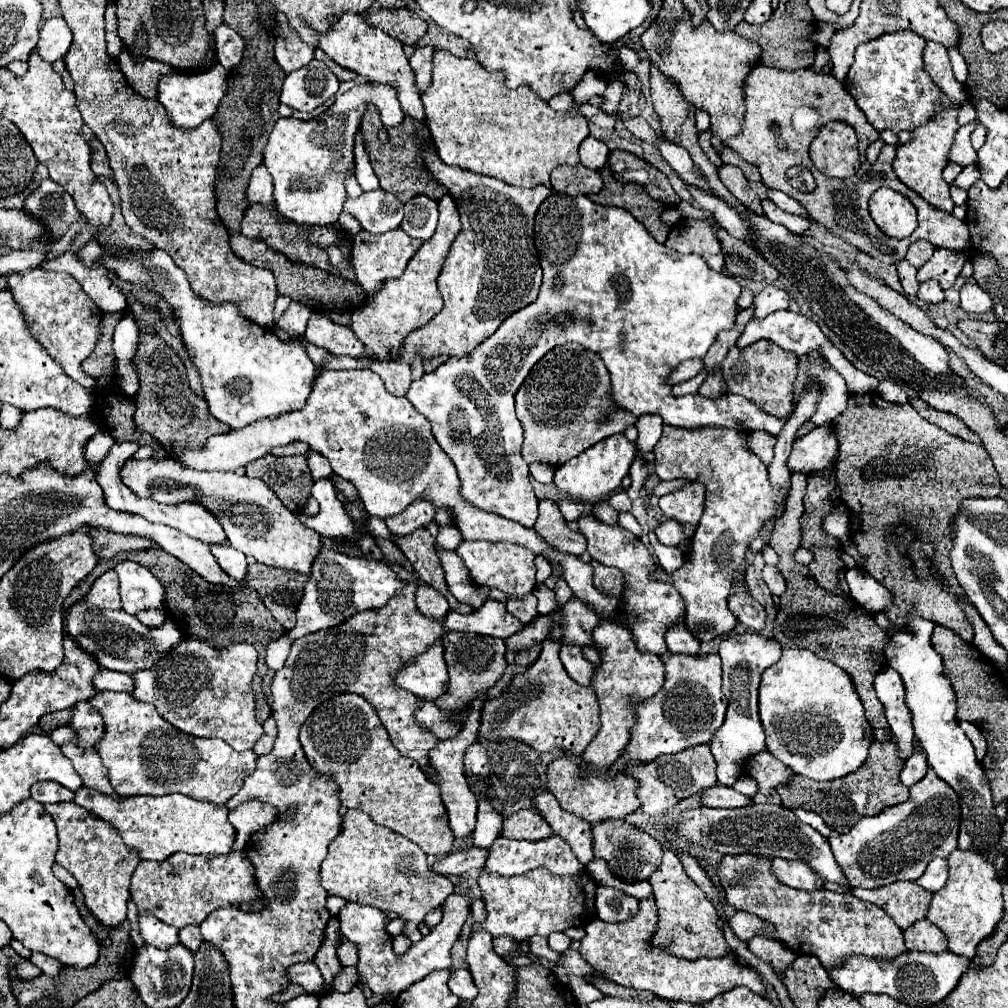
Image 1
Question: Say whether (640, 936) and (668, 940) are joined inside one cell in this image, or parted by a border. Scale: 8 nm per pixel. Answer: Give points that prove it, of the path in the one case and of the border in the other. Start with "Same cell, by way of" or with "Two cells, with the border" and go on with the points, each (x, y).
Two cells, with the border (653, 898), (657, 907), (657, 927), (650, 939), (650, 945), (653, 948), (667, 951), (677, 958), (688, 961), (695, 961), (704, 957), (720, 957)

